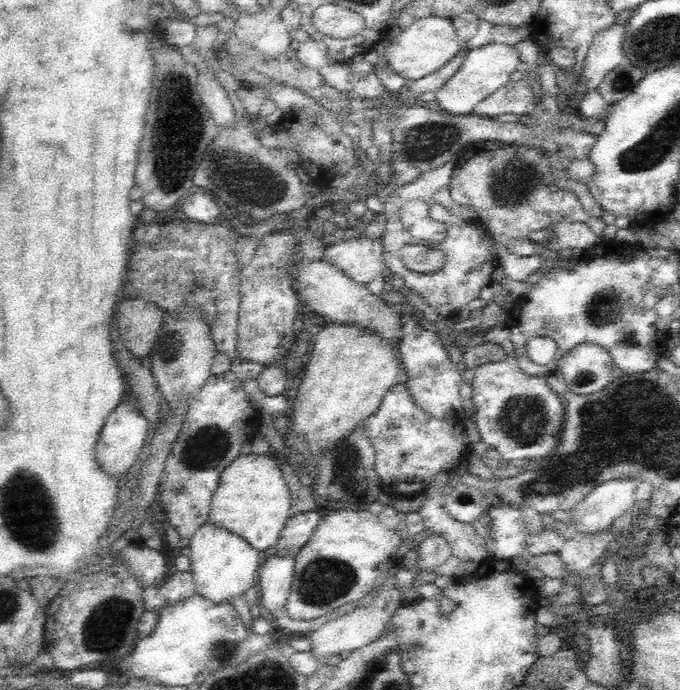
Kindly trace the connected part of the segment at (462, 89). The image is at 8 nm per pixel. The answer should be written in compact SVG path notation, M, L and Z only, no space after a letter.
M490 43L466 51L464 62L450 77L444 86L438 89L432 98L437 100L440 108L450 115L470 114L475 104L488 98L495 90L504 86L510 80L512 72L520 64L520 55L514 47L502 43Z

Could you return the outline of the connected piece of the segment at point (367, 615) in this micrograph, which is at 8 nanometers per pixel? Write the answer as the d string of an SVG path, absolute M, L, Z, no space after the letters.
M386 575L381 579L381 589L376 598L368 606L360 606L348 614L342 616L332 615L332 619L323 625L312 629L308 633L310 639L310 650L320 663L326 663L330 656L342 654L342 652L354 652L362 646L376 640L388 627L390 619L395 615L396 610L402 605L400 590L394 585L394 575Z

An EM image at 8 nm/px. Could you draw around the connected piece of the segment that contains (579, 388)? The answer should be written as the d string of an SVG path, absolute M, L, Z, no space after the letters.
M583 343L557 363L557 373L566 381L569 392L594 394L612 382L614 367L610 351L600 345Z

